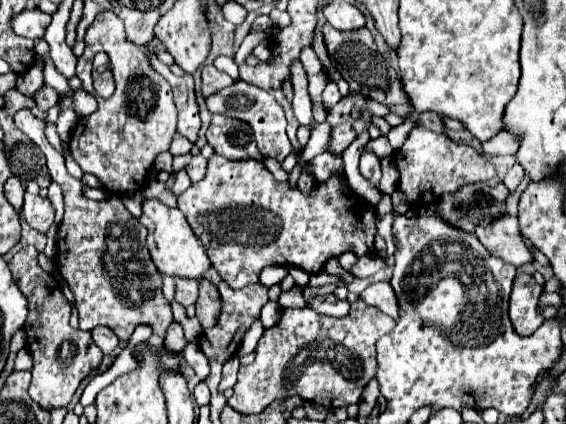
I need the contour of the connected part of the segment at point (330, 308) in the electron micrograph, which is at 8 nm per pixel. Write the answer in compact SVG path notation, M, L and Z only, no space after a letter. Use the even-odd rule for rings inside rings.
M333 294L323 296L323 298L311 298L309 306L325 316L345 316L349 312L349 302L337 300Z

